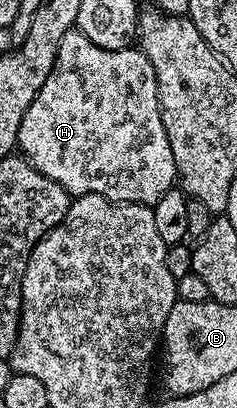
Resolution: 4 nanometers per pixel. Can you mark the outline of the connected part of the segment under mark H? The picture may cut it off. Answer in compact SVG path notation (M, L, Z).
M70 30L66 37L62 37L62 45L58 49L58 57L54 61L54 69L50 69L50 77L46 77L46 85L38 89L38 97L30 101L30 109L26 109L26 117L22 117L22 125L18 129L16 138L19 154L28 160L38 173L50 177L50 181L58 181L68 191L69 195L101 195L113 199L116 203L147 203L149 205L158 201L162 193L166 193L177 182L174 153L170 149L170 141L166 137L166 125L162 125L162 113L158 101L158 81L154 77L154 65L144 56L144 52L132 47L123 47L121 51L102 49L90 41L78 30Z

